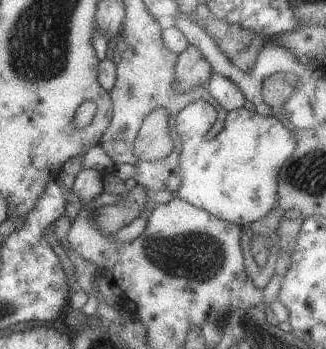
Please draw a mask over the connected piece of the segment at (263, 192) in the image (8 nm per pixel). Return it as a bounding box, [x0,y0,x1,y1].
[173,99,295,228]

